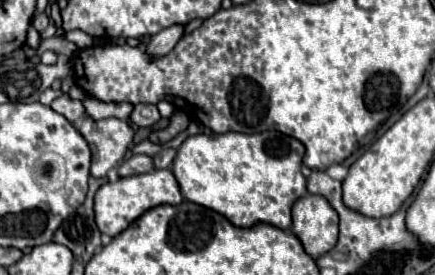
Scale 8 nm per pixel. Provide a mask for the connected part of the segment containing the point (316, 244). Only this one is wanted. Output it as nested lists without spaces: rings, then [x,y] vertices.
[[[304,195],[292,207],[292,233],[310,257],[328,253],[338,241],[338,213],[320,195]]]

